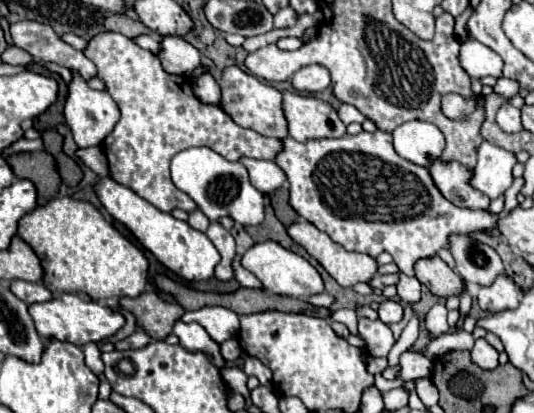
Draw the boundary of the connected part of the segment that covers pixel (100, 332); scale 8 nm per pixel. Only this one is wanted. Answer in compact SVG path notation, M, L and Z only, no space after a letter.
M61 294L49 302L39 302L29 306L29 314L35 320L39 336L57 338L61 342L73 342L75 346L85 346L89 342L101 342L113 334L117 334L119 328L123 328L125 318L117 310L103 308L101 304L93 300L83 300L77 294Z

